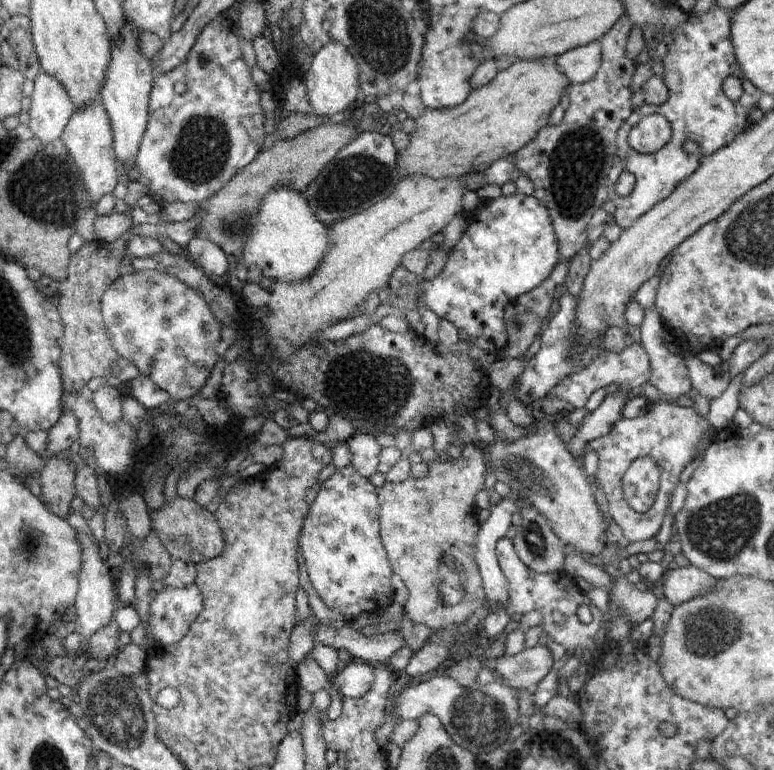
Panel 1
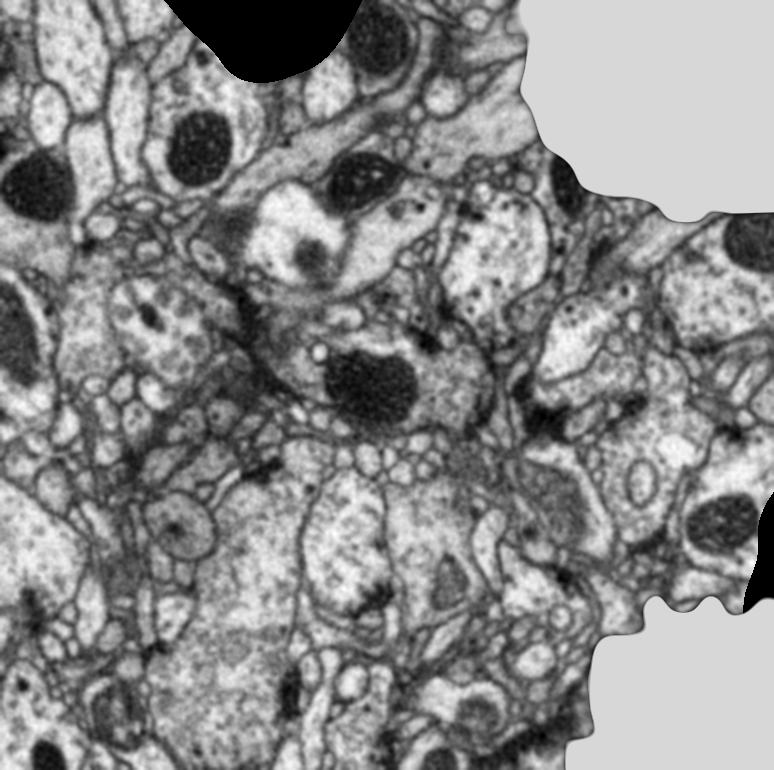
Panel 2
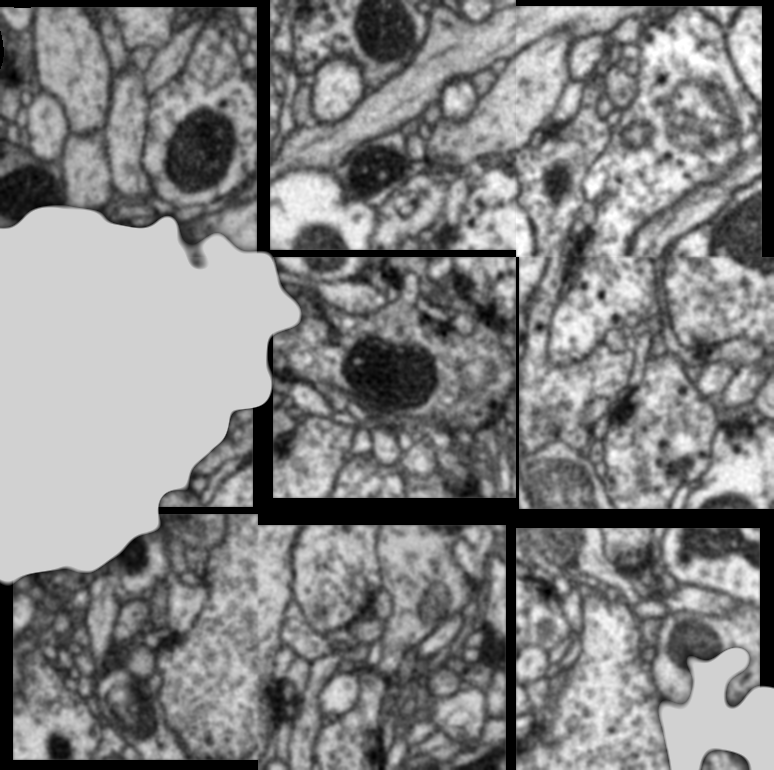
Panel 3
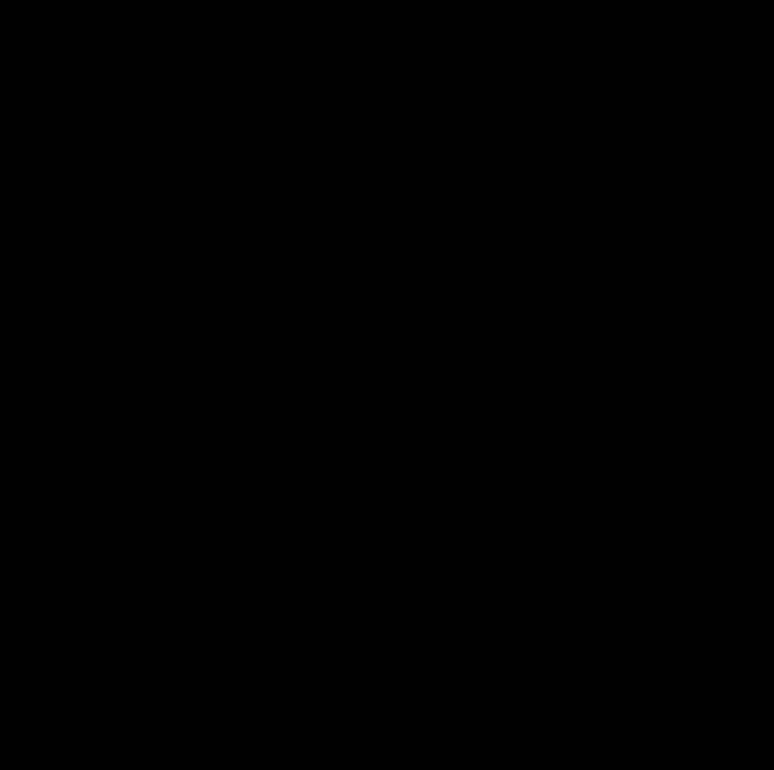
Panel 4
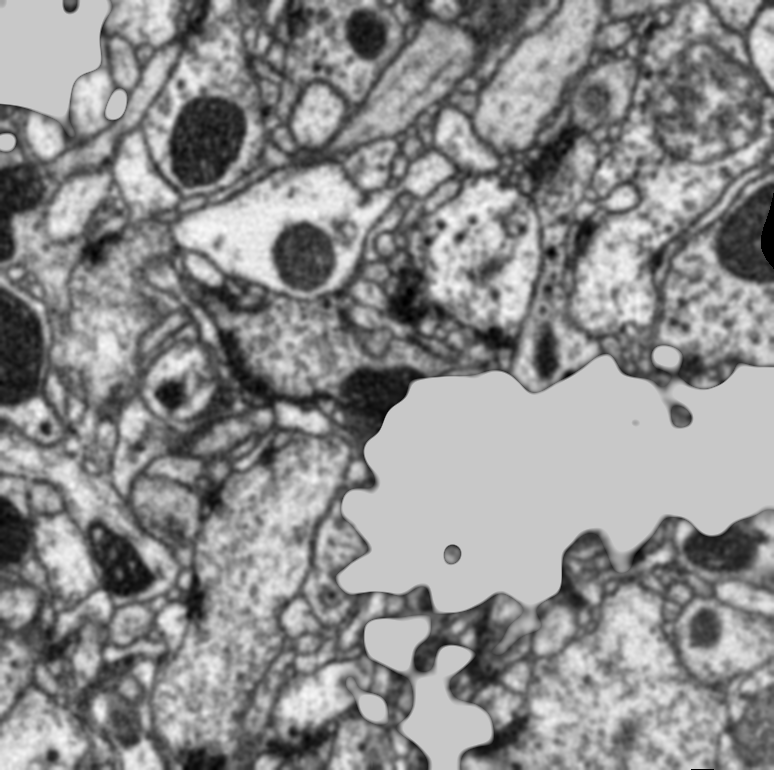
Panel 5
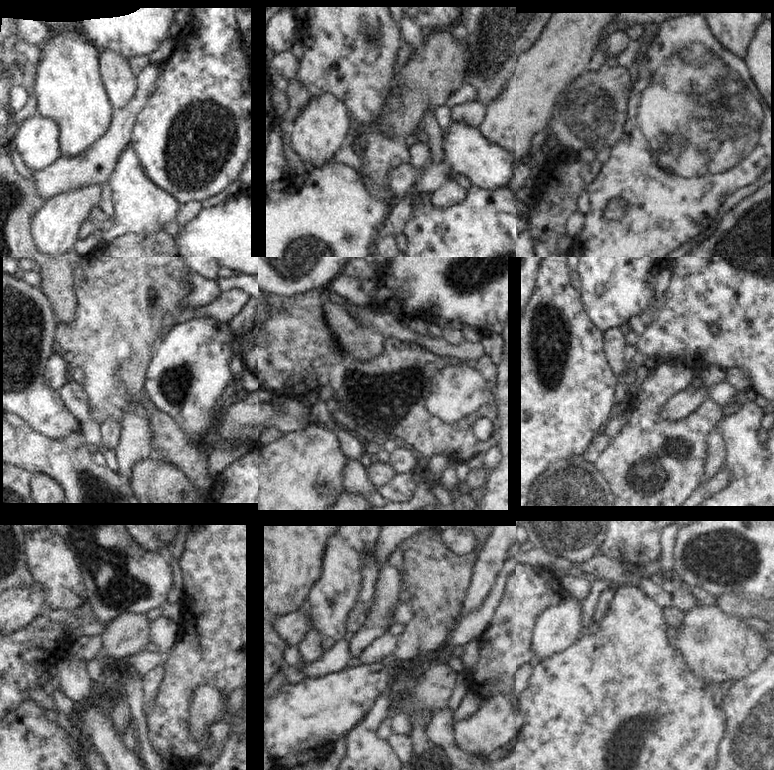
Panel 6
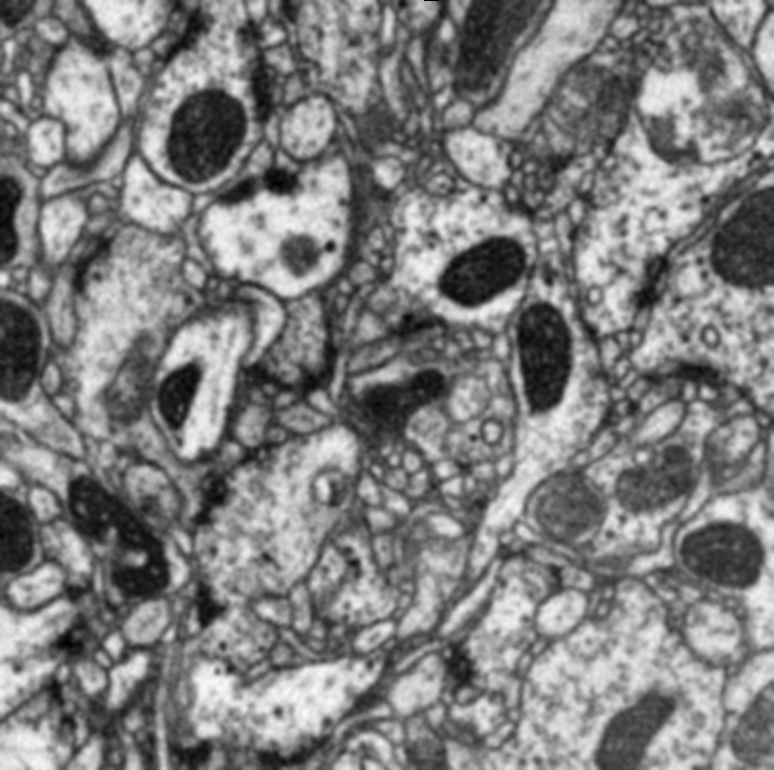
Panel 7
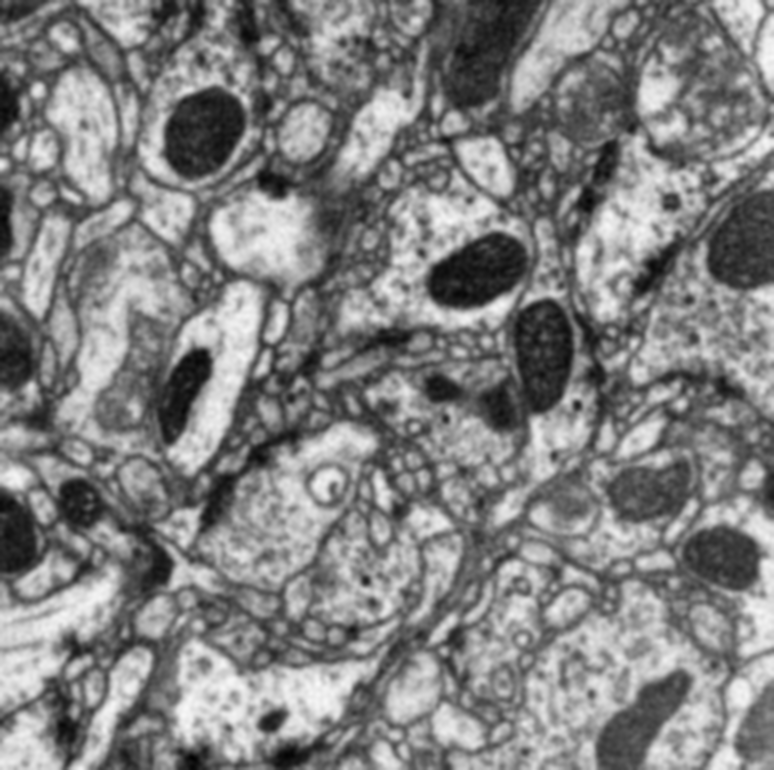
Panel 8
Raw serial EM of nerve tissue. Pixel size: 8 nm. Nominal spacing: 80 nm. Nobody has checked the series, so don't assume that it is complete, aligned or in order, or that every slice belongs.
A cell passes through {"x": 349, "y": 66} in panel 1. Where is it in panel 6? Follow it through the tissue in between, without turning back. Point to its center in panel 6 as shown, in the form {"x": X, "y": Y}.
{"x": 319, "y": 131}

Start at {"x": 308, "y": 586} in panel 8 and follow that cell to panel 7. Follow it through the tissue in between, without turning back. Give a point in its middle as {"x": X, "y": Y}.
{"x": 303, "y": 609}

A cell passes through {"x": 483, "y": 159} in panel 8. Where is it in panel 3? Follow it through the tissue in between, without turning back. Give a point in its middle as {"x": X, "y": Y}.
{"x": 458, "y": 99}

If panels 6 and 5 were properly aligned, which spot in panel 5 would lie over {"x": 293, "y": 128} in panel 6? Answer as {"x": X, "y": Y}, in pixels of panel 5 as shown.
{"x": 286, "y": 121}

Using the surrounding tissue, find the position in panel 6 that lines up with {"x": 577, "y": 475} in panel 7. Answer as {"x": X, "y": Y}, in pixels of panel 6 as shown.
{"x": 582, "y": 467}

